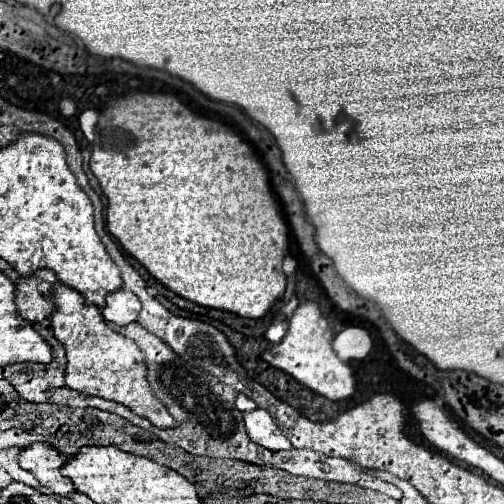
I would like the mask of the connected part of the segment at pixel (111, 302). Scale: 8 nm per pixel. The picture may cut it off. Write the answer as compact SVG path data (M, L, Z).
M116 290L106 298L106 306L102 308L102 316L116 326L128 326L138 320L140 300L128 290Z

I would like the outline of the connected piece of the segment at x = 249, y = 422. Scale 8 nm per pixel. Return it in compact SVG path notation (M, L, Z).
M256 408L254 412L244 412L244 422L252 442L268 450L292 450L290 440L282 434L268 410Z

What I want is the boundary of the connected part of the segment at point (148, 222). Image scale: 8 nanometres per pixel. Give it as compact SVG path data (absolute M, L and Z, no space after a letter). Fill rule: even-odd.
M132 92L132 94L117 96L112 99L112 102L106 102L100 111L100 120L96 124L96 140L94 140L92 156L90 156L90 170L94 172L102 192L108 198L106 226L108 226L110 234L122 244L122 248L130 256L134 256L166 288L170 288L172 292L176 292L178 296L182 296L194 304L226 310L226 312L238 314L242 318L264 318L272 310L272 306L282 298L284 288L286 288L282 260L284 260L284 252L288 246L288 226L280 214L280 204L270 190L268 172L266 172L264 164L256 158L254 150L228 126L224 126L222 122L194 114L172 94Z

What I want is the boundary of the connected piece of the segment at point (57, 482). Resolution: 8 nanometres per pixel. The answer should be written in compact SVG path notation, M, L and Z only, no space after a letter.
M32 444L30 448L20 452L20 466L32 472L38 482L50 488L56 496L68 496L74 492L74 484L70 478L62 476L60 468L66 464L62 454L50 444Z

